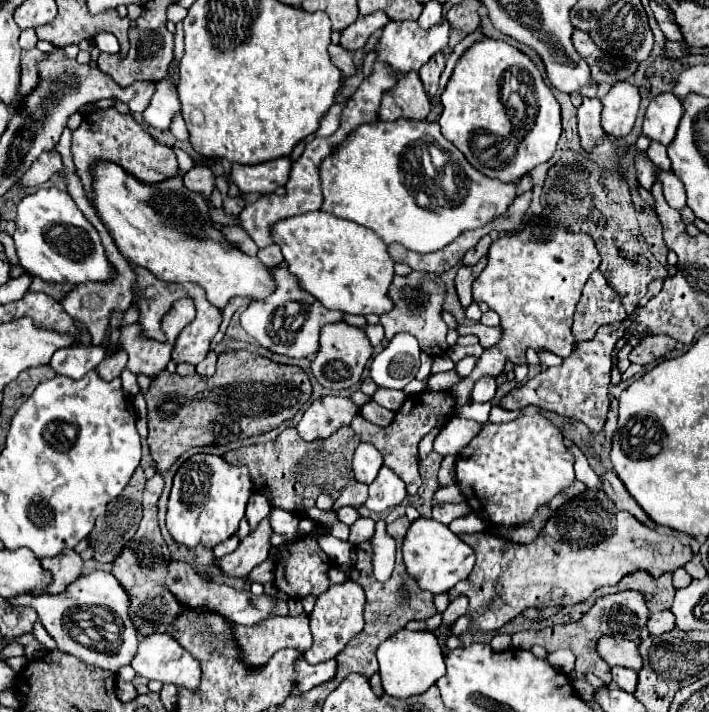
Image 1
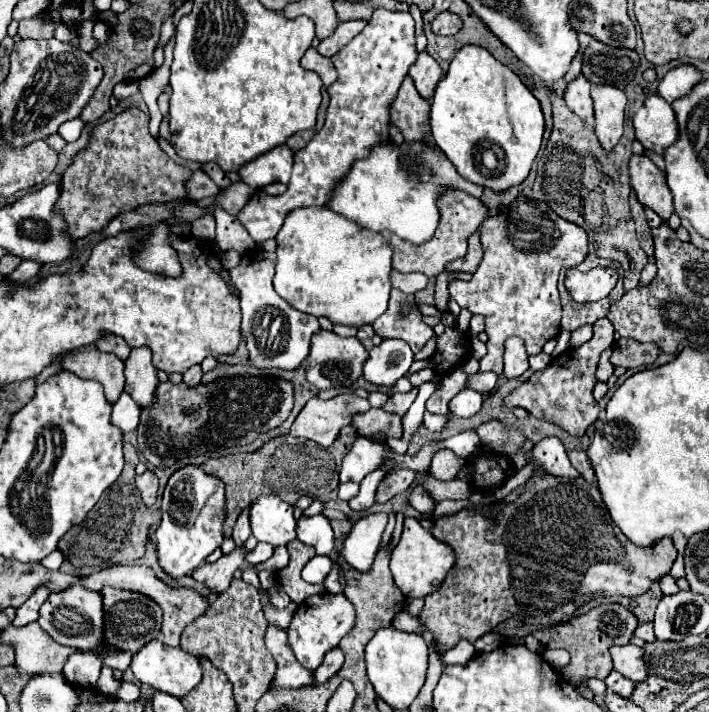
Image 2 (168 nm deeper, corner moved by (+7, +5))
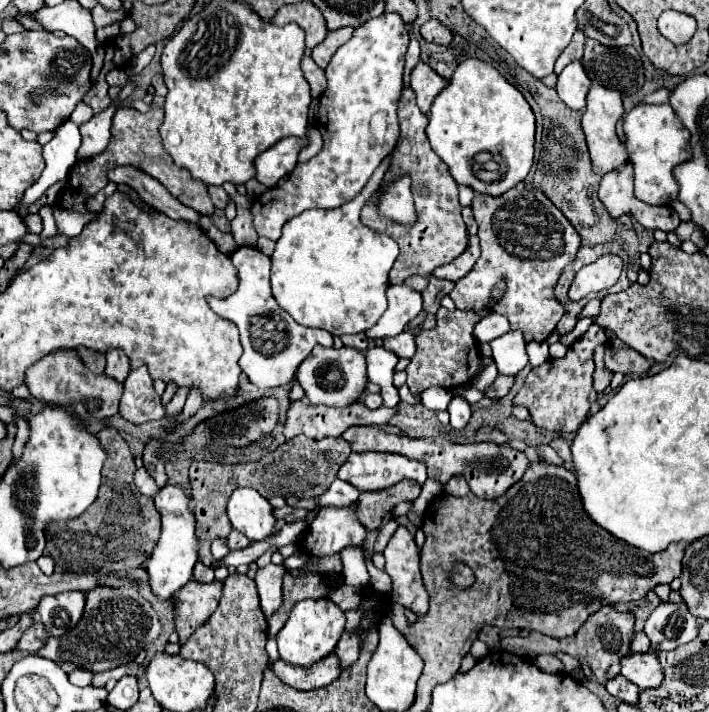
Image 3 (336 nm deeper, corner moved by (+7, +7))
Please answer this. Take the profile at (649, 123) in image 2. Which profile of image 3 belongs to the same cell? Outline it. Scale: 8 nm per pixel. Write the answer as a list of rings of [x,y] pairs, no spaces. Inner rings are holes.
[[[668,103],[662,105],[636,105],[630,113],[624,115],[624,147],[628,153],[628,163],[634,167],[634,195],[648,205],[670,205],[670,201],[678,201],[678,183],[672,175],[674,167],[692,159],[690,149],[690,131],[682,125]]]

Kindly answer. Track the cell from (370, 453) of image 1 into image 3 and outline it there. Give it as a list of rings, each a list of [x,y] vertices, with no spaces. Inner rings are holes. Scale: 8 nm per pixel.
[[[350,453],[348,461],[338,471],[338,479],[354,485],[358,491],[380,491],[402,479],[424,485],[426,467],[424,463],[404,459],[402,455]]]

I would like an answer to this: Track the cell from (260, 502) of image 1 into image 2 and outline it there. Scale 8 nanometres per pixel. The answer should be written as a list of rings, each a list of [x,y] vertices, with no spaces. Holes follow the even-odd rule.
[[[244,509],[238,519],[236,519],[236,525],[234,525],[234,531],[232,531],[232,537],[236,541],[236,545],[242,545],[248,537],[250,537],[250,525],[248,525],[248,509]]]

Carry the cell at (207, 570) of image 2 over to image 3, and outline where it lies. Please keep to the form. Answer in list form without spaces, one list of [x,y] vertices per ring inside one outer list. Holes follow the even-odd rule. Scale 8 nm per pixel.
[[[188,581],[176,595],[174,601],[174,629],[178,633],[178,643],[184,645],[186,639],[208,621],[208,615],[218,607],[222,583],[196,583]]]

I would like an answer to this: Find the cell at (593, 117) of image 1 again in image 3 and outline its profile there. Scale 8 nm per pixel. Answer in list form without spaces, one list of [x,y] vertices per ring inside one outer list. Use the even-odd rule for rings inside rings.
[[[572,61],[558,75],[558,83],[556,83],[558,97],[570,109],[578,109],[578,111],[584,109],[588,89],[590,89],[590,79],[588,79],[588,75],[586,75],[586,71],[584,71],[580,61]]]

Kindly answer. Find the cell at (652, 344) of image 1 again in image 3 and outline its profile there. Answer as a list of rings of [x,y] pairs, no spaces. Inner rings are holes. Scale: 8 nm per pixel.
[[[612,337],[606,343],[606,353],[604,353],[604,363],[612,373],[646,373],[652,365],[650,359],[644,359],[644,355],[632,351],[628,345],[620,343],[620,339]]]

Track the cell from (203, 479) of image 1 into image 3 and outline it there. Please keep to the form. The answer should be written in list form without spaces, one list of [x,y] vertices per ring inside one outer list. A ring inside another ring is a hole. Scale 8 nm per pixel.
[[[178,485],[162,487],[154,495],[154,505],[162,515],[162,535],[158,539],[158,545],[154,547],[154,553],[146,565],[146,571],[148,571],[148,583],[150,583],[152,593],[158,599],[166,601],[166,599],[172,599],[192,579],[192,569],[198,561],[198,557],[196,557],[198,541],[196,541],[196,533],[194,533],[196,519],[190,509],[188,491]]]

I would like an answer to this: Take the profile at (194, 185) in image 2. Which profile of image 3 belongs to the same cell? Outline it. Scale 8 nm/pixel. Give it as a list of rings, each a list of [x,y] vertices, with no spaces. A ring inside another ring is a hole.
[[[208,187],[208,193],[210,193],[212,203],[214,203],[218,209],[226,209],[226,205],[230,203],[230,197],[228,197],[228,193],[226,193],[222,187]]]

